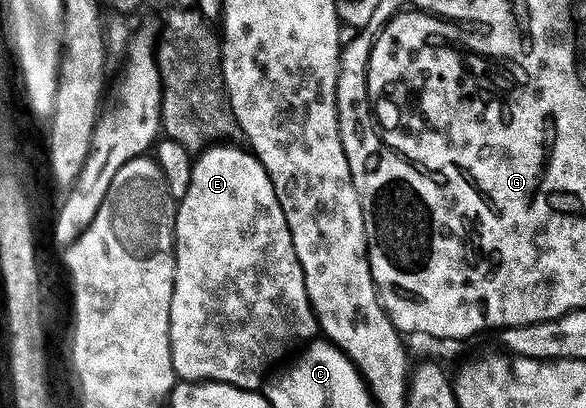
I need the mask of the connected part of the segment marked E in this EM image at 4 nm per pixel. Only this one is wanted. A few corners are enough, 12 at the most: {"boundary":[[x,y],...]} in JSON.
{"boundary":[[234,142],[174,213],[179,381],[258,390],[320,329],[284,210]]}

